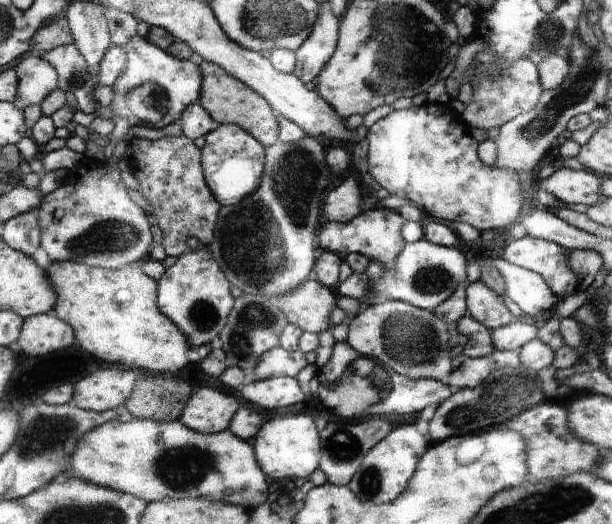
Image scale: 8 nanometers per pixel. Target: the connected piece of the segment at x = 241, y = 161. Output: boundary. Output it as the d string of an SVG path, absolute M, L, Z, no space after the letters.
M221 124L205 135L204 176L220 206L233 207L260 188L267 163L267 149L255 136L236 124Z

